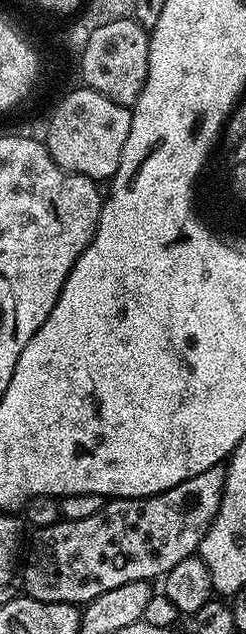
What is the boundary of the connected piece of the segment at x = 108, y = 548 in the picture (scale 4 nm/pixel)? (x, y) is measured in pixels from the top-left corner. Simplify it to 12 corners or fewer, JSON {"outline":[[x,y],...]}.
{"outline":[[227,469],[30,533],[22,591],[86,606],[198,553]]}

